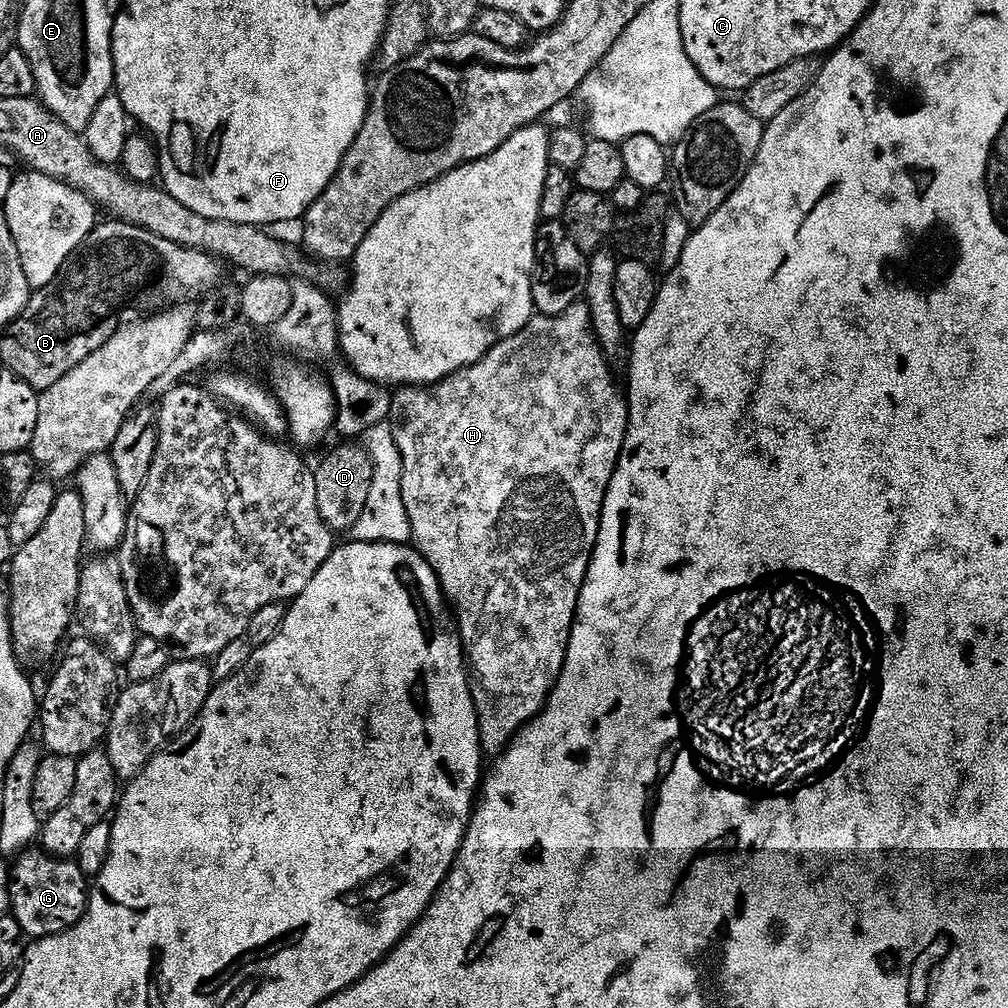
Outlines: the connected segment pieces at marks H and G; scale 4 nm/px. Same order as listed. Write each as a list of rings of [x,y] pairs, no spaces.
[[[581,302],[572,304],[562,315],[535,315],[523,330],[494,346],[494,350],[487,352],[483,360],[448,376],[440,383],[431,386],[404,386],[392,397],[390,423],[394,442],[398,442],[398,450],[402,454],[402,502],[406,502],[406,514],[412,527],[411,543],[436,572],[440,587],[444,589],[448,603],[454,609],[460,639],[464,642],[470,680],[474,685],[472,700],[476,704],[480,747],[487,757],[499,757],[511,743],[511,739],[543,712],[544,703],[556,687],[556,680],[568,653],[580,587],[584,585],[592,561],[592,551],[598,542],[606,490],[612,481],[616,463],[620,461],[622,446],[628,433],[628,401],[621,385],[620,388],[616,385],[608,364],[609,357],[601,353],[587,303]]]
[[[45,850],[34,851],[24,852],[11,869],[10,912],[22,926],[25,937],[57,936],[73,928],[88,911],[90,880],[71,859],[51,856]]]

